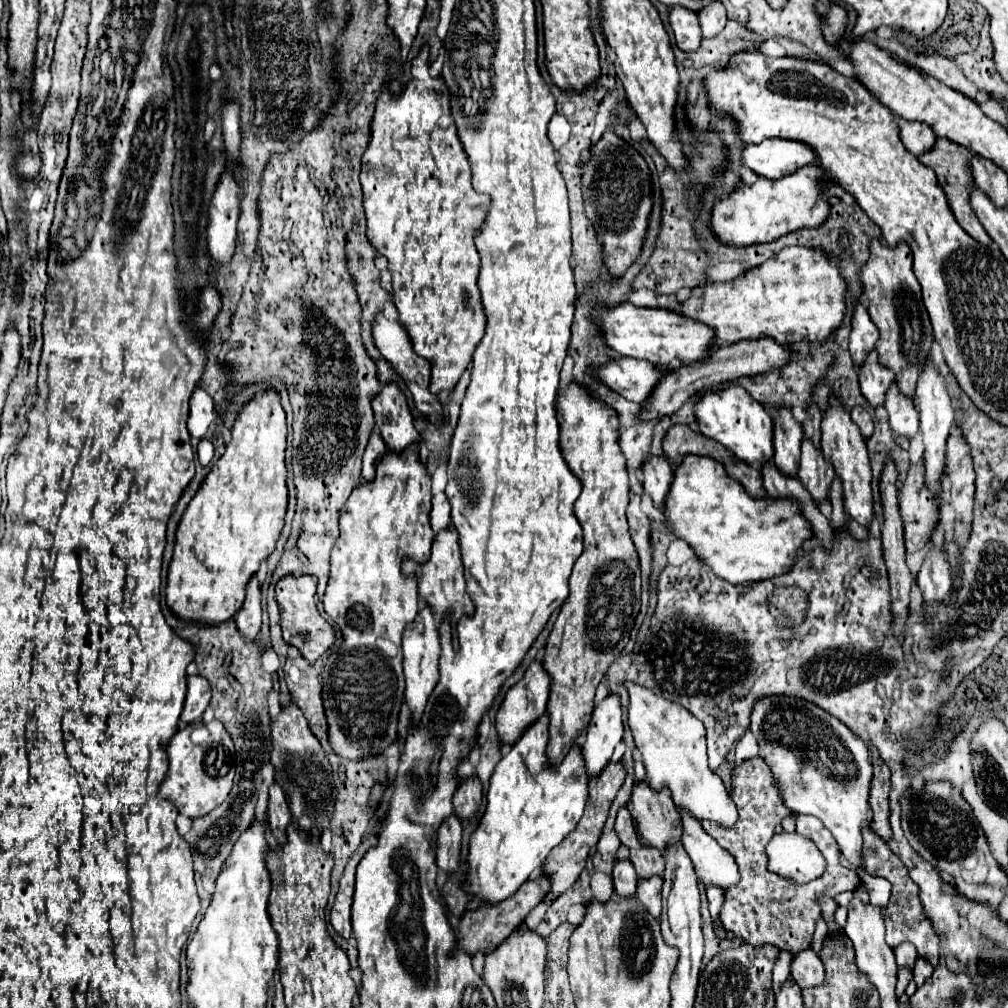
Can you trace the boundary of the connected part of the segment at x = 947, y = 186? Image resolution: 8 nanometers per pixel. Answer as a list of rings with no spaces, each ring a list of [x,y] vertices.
[[[938,138],[936,146],[928,152],[928,154],[922,154],[920,156],[920,162],[924,162],[926,166],[930,166],[936,176],[938,176],[938,182],[942,186],[942,190],[946,192],[948,196],[948,202],[952,204],[952,212],[958,220],[958,224],[974,238],[978,240],[980,244],[984,246],[990,246],[992,244],[992,238],[986,234],[986,230],[982,228],[976,212],[972,210],[972,204],[970,204],[970,198],[972,198],[972,186],[974,186],[974,178],[972,178],[972,170],[970,170],[970,162],[972,162],[972,152],[956,142],[950,142],[948,138]]]

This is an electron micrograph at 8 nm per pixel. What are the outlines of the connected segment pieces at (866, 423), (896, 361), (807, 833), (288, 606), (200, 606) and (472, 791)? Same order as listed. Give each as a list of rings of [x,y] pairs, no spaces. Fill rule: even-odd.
[[[854,406],[852,410],[850,410],[850,418],[852,418],[852,422],[860,428],[860,432],[862,432],[862,436],[870,436],[872,434],[872,430],[874,430],[874,426],[872,426],[872,418],[870,418],[870,414],[862,408],[862,406]]]
[[[880,240],[872,242],[870,260],[864,266],[860,280],[868,298],[868,314],[880,330],[880,340],[876,342],[880,364],[896,374],[898,388],[906,398],[916,398],[916,382],[926,360],[930,358],[934,334],[928,312],[922,304],[920,284],[912,270],[912,254],[908,250],[908,244],[890,250]]]
[[[756,756],[756,758],[744,760],[742,764],[738,764],[734,768],[730,796],[738,806],[736,826],[730,830],[722,830],[718,826],[712,826],[710,822],[702,824],[704,830],[724,850],[728,850],[736,858],[740,874],[742,874],[742,882],[738,882],[736,888],[724,892],[726,902],[724,902],[724,908],[720,910],[720,920],[730,934],[734,934],[736,938],[740,938],[746,944],[752,944],[752,946],[774,944],[780,950],[800,952],[810,946],[814,926],[822,918],[822,908],[820,908],[818,896],[836,896],[844,890],[854,890],[856,886],[862,884],[862,880],[856,870],[844,868],[840,864],[842,854],[840,854],[832,834],[828,834],[828,830],[822,826],[822,822],[818,818],[794,814],[792,810],[788,810],[784,806],[782,792],[776,784],[772,770],[764,762],[764,758]],[[786,816],[794,816],[796,834],[814,842],[816,848],[826,858],[824,874],[808,884],[796,884],[794,880],[768,870],[766,844],[776,834],[776,826],[780,826]]]
[[[286,576],[276,584],[276,600],[280,606],[280,624],[284,640],[290,646],[296,646],[308,662],[316,662],[336,642],[334,628],[322,618],[316,606],[316,580],[316,576]]]
[[[268,388],[260,394],[254,394],[238,412],[232,428],[232,440],[226,444],[226,452],[212,464],[208,476],[200,484],[196,496],[186,506],[176,528],[174,554],[168,568],[166,602],[180,618],[198,620],[204,624],[218,624],[232,618],[240,610],[236,614],[238,630],[250,640],[258,636],[262,616],[262,588],[252,574],[258,572],[260,562],[274,550],[284,528],[284,516],[288,508],[286,436],[286,412],[280,404],[278,390]]]
[[[478,776],[466,778],[460,782],[460,786],[452,798],[454,814],[460,820],[472,820],[480,808],[480,802],[482,802],[482,784],[480,784]]]

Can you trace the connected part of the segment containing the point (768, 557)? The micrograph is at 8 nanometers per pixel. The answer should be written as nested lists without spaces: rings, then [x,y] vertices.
[[[648,456],[642,464],[642,474],[644,492],[652,496],[656,508],[662,508],[668,530],[686,540],[698,560],[726,582],[742,584],[782,574],[792,566],[794,552],[812,536],[796,502],[772,502],[772,498],[752,500],[744,486],[730,478],[724,466],[712,458],[684,456],[674,468],[672,480],[672,466],[666,456]]]

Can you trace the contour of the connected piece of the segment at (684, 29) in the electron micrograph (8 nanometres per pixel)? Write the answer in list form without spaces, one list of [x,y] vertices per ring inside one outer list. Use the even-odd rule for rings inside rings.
[[[672,6],[670,10],[670,24],[674,30],[674,38],[680,50],[692,52],[702,42],[702,30],[698,14],[684,6]]]

